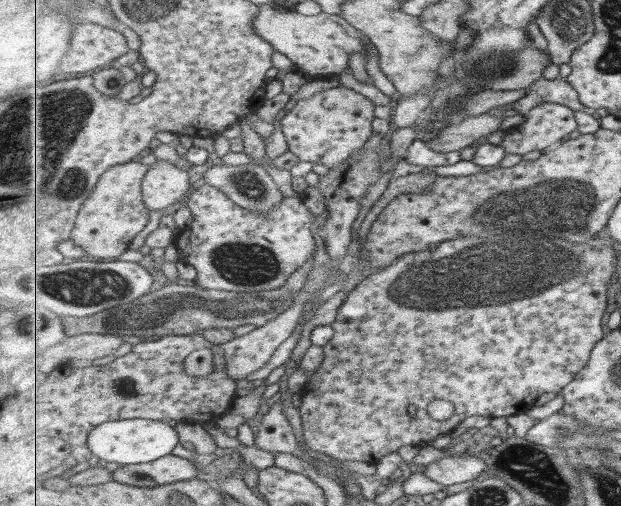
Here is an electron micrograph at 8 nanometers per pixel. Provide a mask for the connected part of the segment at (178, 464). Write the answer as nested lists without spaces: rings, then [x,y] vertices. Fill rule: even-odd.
[[[169,454],[151,463],[122,465],[114,472],[113,478],[132,486],[157,487],[192,480],[198,470],[193,460]]]

